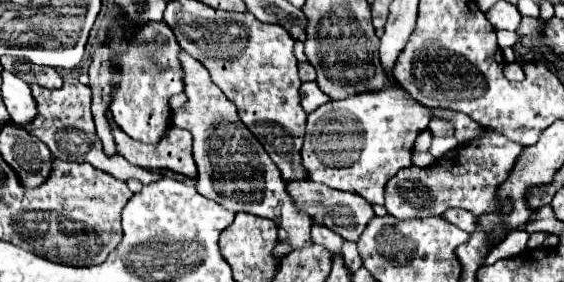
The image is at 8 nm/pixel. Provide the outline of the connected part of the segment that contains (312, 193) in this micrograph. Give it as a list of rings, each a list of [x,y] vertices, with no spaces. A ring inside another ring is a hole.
[[[295,180],[295,182],[285,182],[287,184],[287,190],[289,190],[289,196],[293,198],[293,204],[297,204],[297,210],[301,210],[301,212],[305,212],[305,214],[309,214],[309,218],[313,218],[313,220],[317,220],[317,222],[325,222],[325,220],[329,220],[329,222],[333,222],[329,228],[333,230],[333,232],[337,232],[339,236],[343,236],[345,240],[351,240],[351,242],[357,242],[357,238],[361,236],[361,232],[365,230],[365,226],[367,226],[367,222],[375,216],[375,212],[373,212],[373,208],[369,206],[369,202],[365,202],[365,198],[361,198],[359,194],[349,194],[349,192],[339,192],[339,190],[333,190],[333,188],[329,188],[329,186],[325,186],[325,184],[315,184],[315,182],[311,182],[311,180]],[[333,204],[341,204],[341,208],[335,208],[337,212],[335,214],[331,214],[331,206]],[[345,216],[347,216],[347,220],[349,220],[349,226],[339,226],[341,222],[345,222]],[[351,216],[357,216],[357,224],[351,224],[353,220],[351,220]]]

